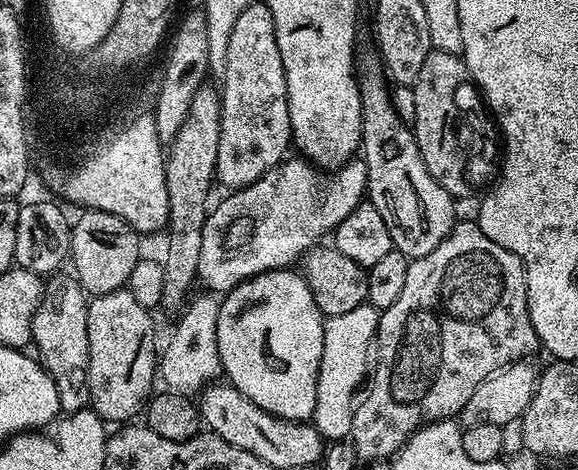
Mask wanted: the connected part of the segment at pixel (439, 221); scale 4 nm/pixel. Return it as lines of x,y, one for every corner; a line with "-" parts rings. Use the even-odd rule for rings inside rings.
380,64
369,65
360,70
359,84
361,87
361,143
360,156
367,167
367,201
368,204
383,215
383,223
387,223
387,231
391,231
393,248
407,258
422,257
427,251
435,251
443,239
452,231
455,224
453,205
455,198
448,193
427,171
427,163
423,163
423,155
419,155
419,143
415,139
412,128
402,121
397,114
393,102
391,82
383,72

